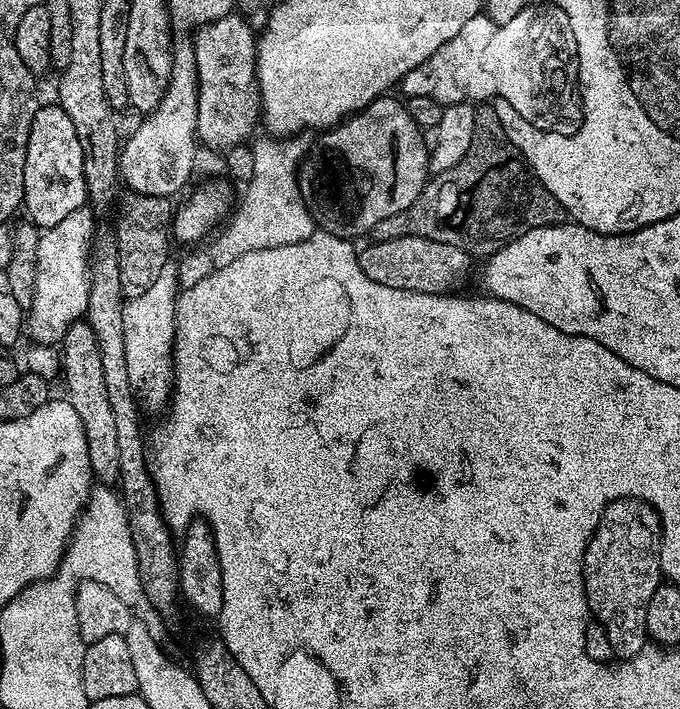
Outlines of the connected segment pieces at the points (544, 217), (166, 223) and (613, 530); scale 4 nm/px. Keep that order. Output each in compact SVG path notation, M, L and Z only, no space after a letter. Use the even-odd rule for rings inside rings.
M491 106L476 108L474 130L476 133L470 142L470 150L466 150L462 162L458 162L458 166L450 170L435 173L424 185L422 194L418 194L418 198L414 198L414 202L410 202L406 210L398 214L390 214L390 218L382 218L382 222L378 222L378 226L374 226L370 233L373 241L421 236L430 238L434 242L446 242L450 246L458 246L458 250L467 252L473 258L479 258L479 256L487 258L530 230L565 223L564 207L532 173L518 146L514 146L514 142L506 138L506 130L502 130L498 122L498 114L494 114Z
M132 194L127 197L120 221L116 224L114 247L118 258L118 278L128 300L138 298L158 282L158 274L170 262L168 240L172 236L172 214L174 204L167 196L142 196Z
M632 497L612 500L600 513L599 524L584 552L584 593L591 613L589 623L600 628L605 640L608 640L609 657L605 662L608 666L634 658L650 644L652 635L647 625L646 609L660 583L660 519L657 512L644 500L634 500Z

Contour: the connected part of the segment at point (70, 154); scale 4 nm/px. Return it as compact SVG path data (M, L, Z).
M45 103L34 115L33 125L30 126L29 146L26 149L23 211L28 211L27 219L43 230L58 226L62 218L74 214L74 210L85 207L87 200L86 180L82 174L82 142L78 142L74 122L70 122L66 110L62 110L59 103Z

